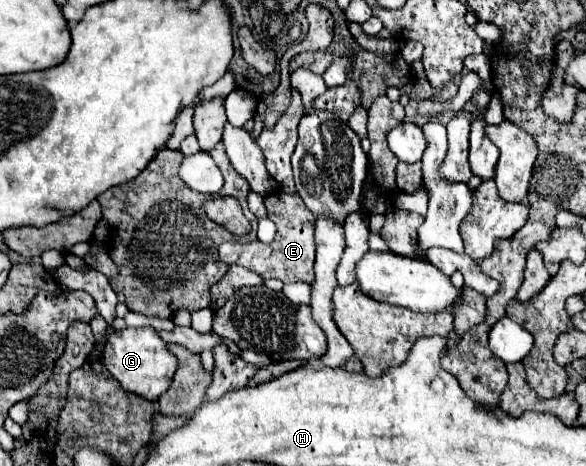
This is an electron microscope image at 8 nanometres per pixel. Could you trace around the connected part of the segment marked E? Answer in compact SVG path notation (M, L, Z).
M281 190L265 196L265 206L267 206L267 216L277 226L275 240L271 244L263 244L259 240L225 242L219 248L219 258L227 264L239 264L239 266L249 268L253 272L259 272L259 276L263 276L263 278L277 278L283 284L311 282L315 278L315 274L313 274L315 216L311 214L311 210L307 210L305 202L297 194L283 194Z

